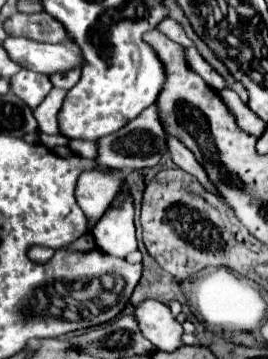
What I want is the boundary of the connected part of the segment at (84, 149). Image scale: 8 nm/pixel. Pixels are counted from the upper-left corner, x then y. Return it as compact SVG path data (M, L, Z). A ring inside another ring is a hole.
M70 141L70 149L80 155L80 157L90 157L94 159L96 157L96 151L94 151L94 141Z

